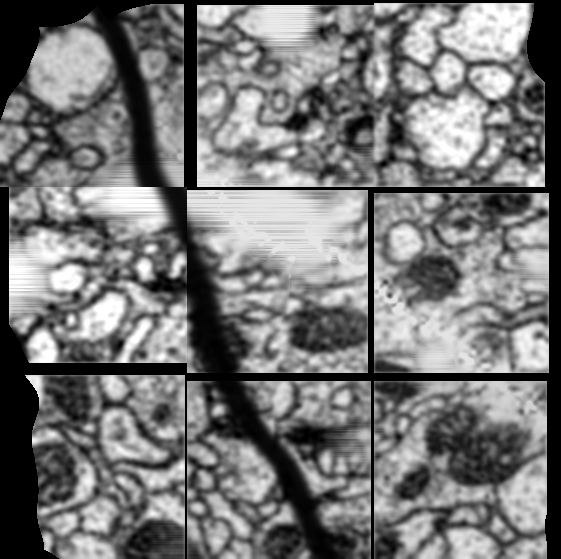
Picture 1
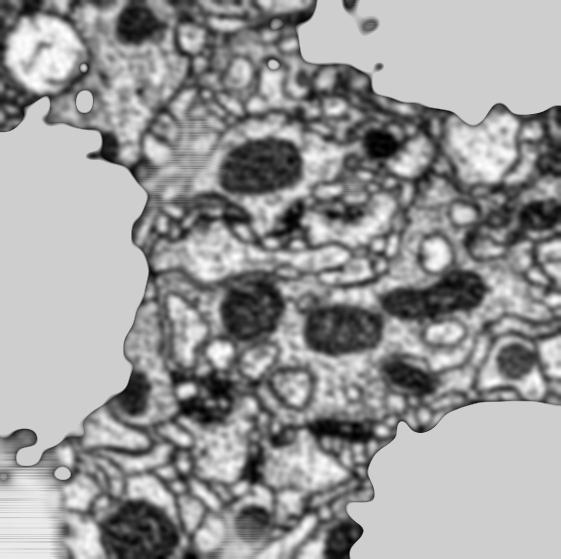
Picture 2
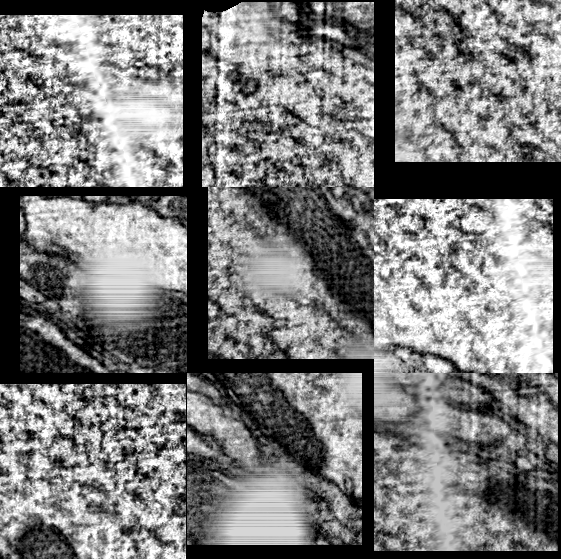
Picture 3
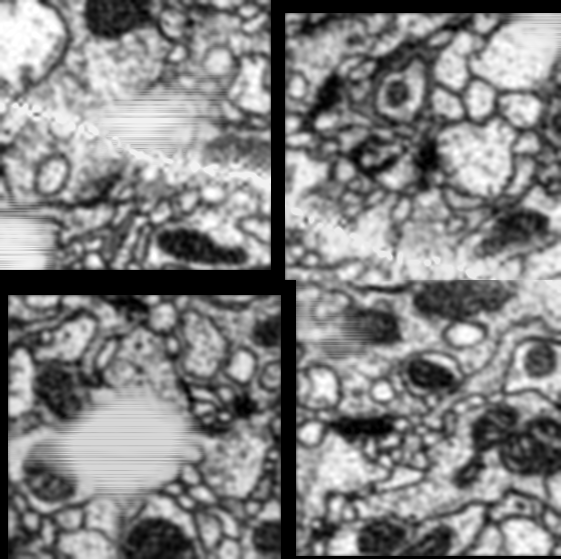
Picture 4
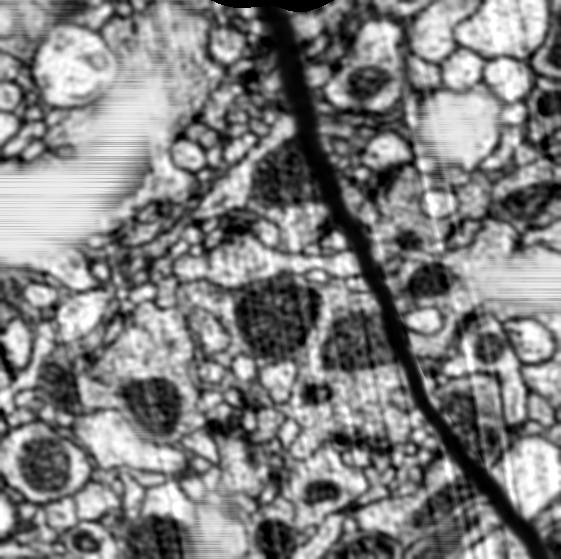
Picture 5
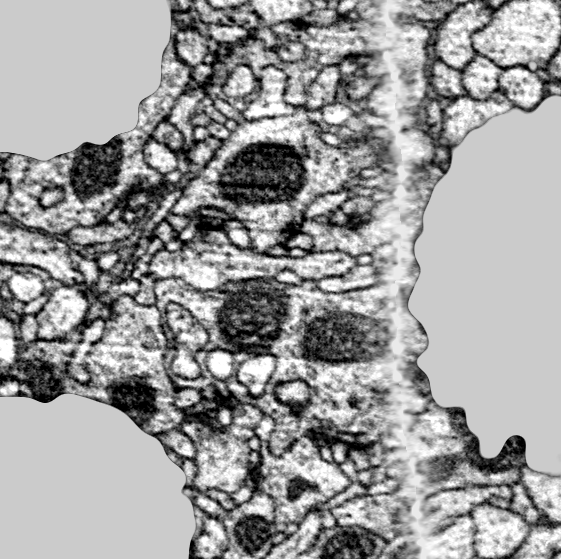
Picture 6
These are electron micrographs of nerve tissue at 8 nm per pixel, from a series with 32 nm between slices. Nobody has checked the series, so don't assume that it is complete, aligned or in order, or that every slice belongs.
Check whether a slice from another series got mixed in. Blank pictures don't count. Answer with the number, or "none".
3

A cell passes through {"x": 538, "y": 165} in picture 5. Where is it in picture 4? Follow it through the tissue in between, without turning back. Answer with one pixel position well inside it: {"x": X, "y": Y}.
{"x": 542, "y": 217}

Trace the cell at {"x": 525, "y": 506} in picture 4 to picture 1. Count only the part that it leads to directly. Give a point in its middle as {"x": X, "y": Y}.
{"x": 464, "y": 514}

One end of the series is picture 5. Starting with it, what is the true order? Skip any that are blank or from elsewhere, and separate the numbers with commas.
5, 6, 2, 1, 4

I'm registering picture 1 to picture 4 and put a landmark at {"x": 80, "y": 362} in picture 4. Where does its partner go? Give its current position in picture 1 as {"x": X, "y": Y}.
{"x": 107, "y": 346}

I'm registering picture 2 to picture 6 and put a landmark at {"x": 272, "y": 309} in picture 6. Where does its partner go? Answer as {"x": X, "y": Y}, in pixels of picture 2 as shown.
{"x": 271, "y": 301}

